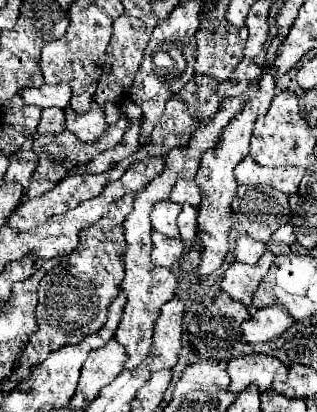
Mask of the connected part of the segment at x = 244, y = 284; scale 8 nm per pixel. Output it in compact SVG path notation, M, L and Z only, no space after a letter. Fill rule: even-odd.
M266 252L256 264L242 264L242 262L232 262L232 266L226 270L220 288L228 292L234 300L250 306L254 298L254 288L260 284L260 280L266 276L270 264L272 264L274 254Z

